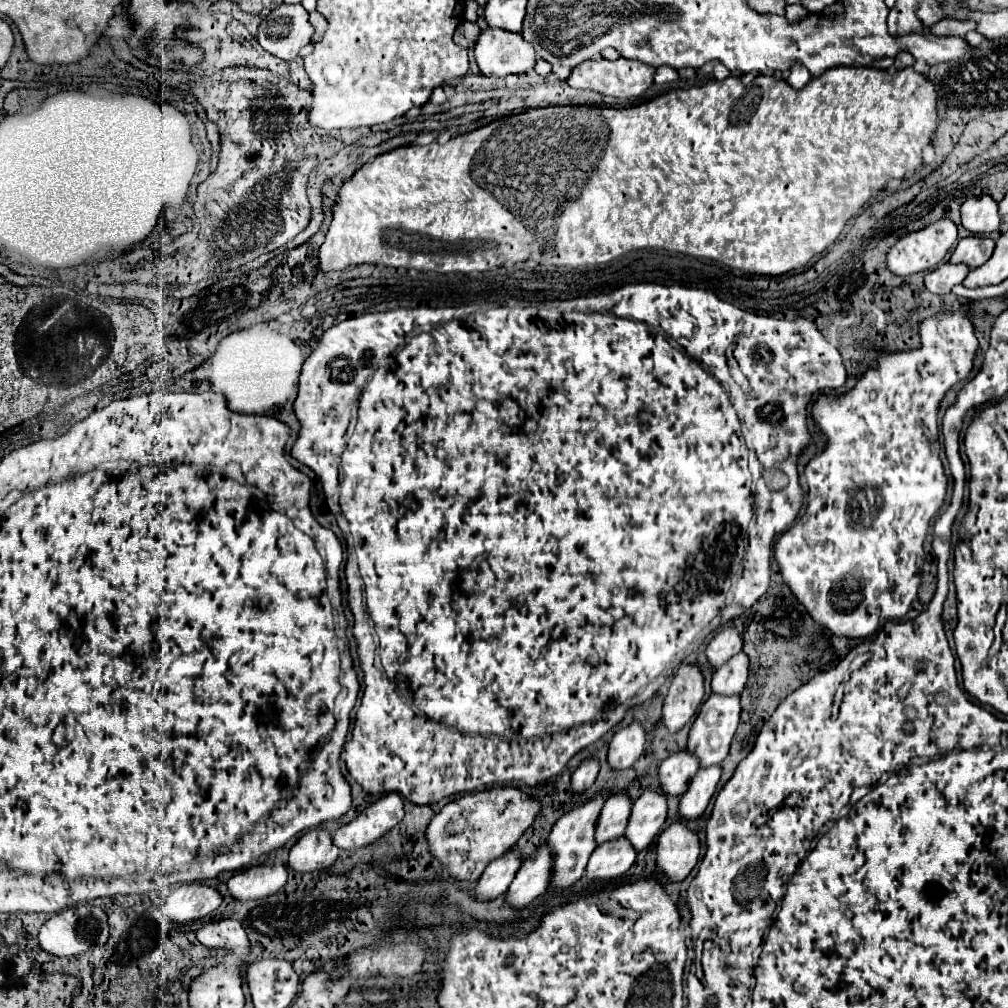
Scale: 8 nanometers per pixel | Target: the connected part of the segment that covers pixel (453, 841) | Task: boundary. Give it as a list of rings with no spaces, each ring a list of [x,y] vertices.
[[[492,788],[478,794],[468,794],[446,804],[428,826],[428,844],[432,854],[458,878],[474,882],[484,868],[504,852],[534,824],[542,804],[536,796],[520,788]]]

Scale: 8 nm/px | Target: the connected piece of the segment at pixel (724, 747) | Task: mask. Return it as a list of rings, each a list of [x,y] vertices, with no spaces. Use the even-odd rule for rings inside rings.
[[[710,694],[710,698],[702,704],[700,714],[694,720],[694,726],[690,730],[690,738],[688,738],[688,750],[692,754],[698,756],[700,766],[714,766],[720,764],[726,756],[728,756],[728,748],[730,748],[730,740],[738,728],[740,722],[740,696],[722,696],[722,694]]]

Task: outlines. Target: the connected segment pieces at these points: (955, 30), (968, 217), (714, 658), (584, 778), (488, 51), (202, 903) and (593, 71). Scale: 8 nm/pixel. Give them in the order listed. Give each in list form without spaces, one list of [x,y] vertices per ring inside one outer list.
[[[944,18],[942,22],[938,22],[930,28],[932,34],[960,36],[960,38],[964,38],[966,32],[970,32],[970,30],[976,30],[976,22],[974,20],[958,20],[958,18]]]
[[[992,196],[966,198],[962,204],[962,226],[974,234],[992,234],[1000,226],[998,204]]]
[[[734,626],[720,630],[710,640],[710,644],[706,648],[706,656],[708,656],[710,664],[712,664],[712,668],[718,668],[724,662],[728,662],[734,654],[738,654],[742,650],[742,644],[744,644],[742,636],[740,636],[740,632]]]
[[[588,758],[588,760],[582,760],[580,766],[576,768],[576,772],[572,774],[572,788],[574,792],[582,794],[586,788],[590,788],[598,776],[598,770],[600,770],[600,764],[596,758]]]
[[[484,28],[480,32],[474,56],[480,72],[492,78],[526,74],[536,64],[534,46],[522,42],[520,34],[498,28]]]
[[[182,884],[166,898],[164,910],[174,922],[190,922],[208,916],[220,904],[218,890],[204,884]]]
[[[594,58],[590,62],[582,62],[582,66],[572,68],[570,76],[568,76],[568,86],[578,88],[578,90],[592,90],[604,96],[612,96],[612,98],[636,98],[640,94],[644,94],[652,82],[654,82],[654,68],[646,66],[642,62],[634,62],[634,60],[604,60],[604,58]]]

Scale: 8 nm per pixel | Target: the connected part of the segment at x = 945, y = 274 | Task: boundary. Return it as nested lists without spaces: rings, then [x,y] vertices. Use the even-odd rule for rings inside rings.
[[[946,262],[946,264],[940,264],[938,268],[930,270],[924,278],[924,284],[932,294],[950,294],[950,290],[956,284],[964,282],[968,272],[970,272],[970,268],[966,264]]]

